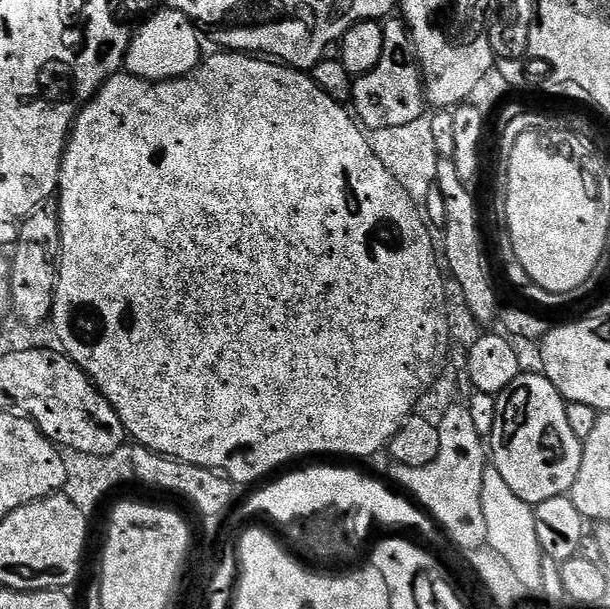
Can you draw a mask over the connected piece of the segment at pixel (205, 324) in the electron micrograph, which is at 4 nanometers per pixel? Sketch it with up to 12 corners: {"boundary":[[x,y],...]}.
{"boundary":[[304,70],[120,71],[53,326],[138,444],[371,457],[437,245]]}

